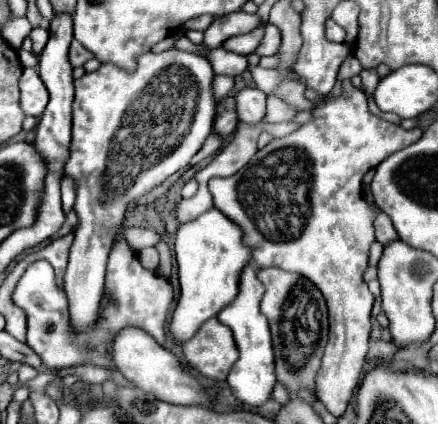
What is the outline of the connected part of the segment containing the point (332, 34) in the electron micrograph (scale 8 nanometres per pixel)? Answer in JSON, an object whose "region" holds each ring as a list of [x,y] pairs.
{"region":[[[328,18],[328,20],[326,20],[326,38],[328,38],[330,42],[344,42],[346,32],[344,32],[344,28],[340,28],[332,18]]]}

